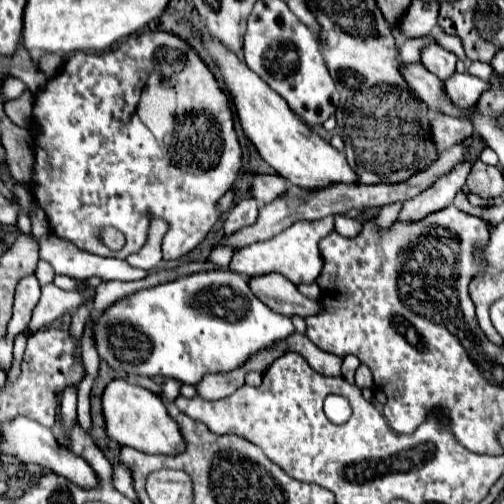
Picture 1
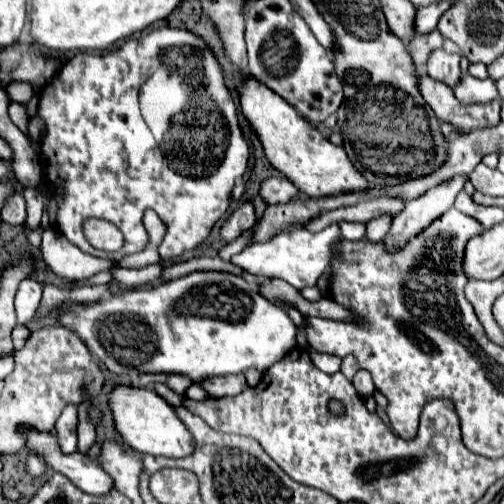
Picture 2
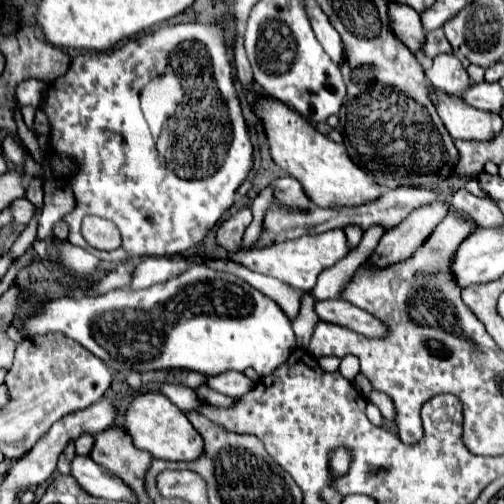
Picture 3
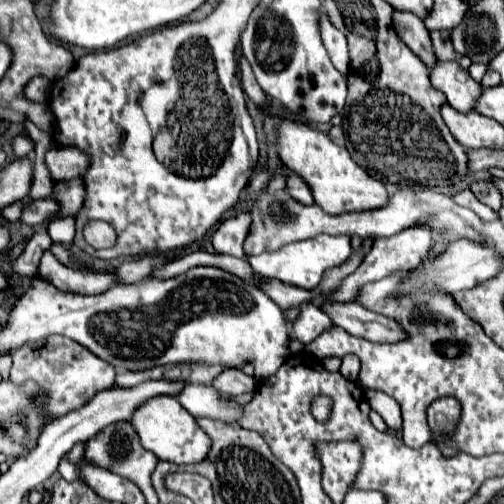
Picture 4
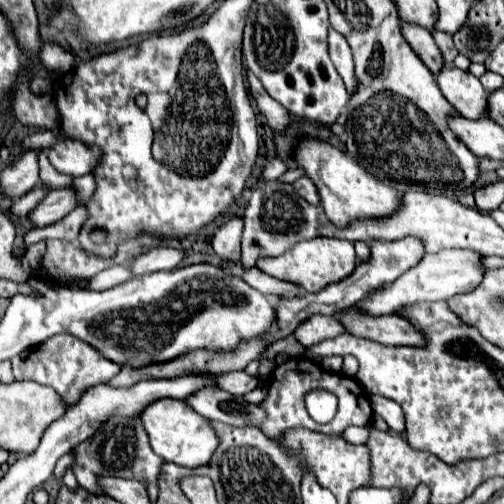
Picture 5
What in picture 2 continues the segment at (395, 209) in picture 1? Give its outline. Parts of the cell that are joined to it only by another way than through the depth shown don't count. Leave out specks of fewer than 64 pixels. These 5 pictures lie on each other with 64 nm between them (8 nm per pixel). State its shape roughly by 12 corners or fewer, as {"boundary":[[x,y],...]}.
{"boundary":[[388,216],[366,224],[366,240],[380,242],[390,228]]}

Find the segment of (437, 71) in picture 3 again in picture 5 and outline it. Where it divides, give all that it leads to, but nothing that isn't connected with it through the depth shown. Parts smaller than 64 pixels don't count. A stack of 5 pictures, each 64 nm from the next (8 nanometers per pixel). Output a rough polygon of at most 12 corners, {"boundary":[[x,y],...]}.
{"boundary":[[444,66],[436,82],[470,120],[482,118],[488,94],[476,76]]}

